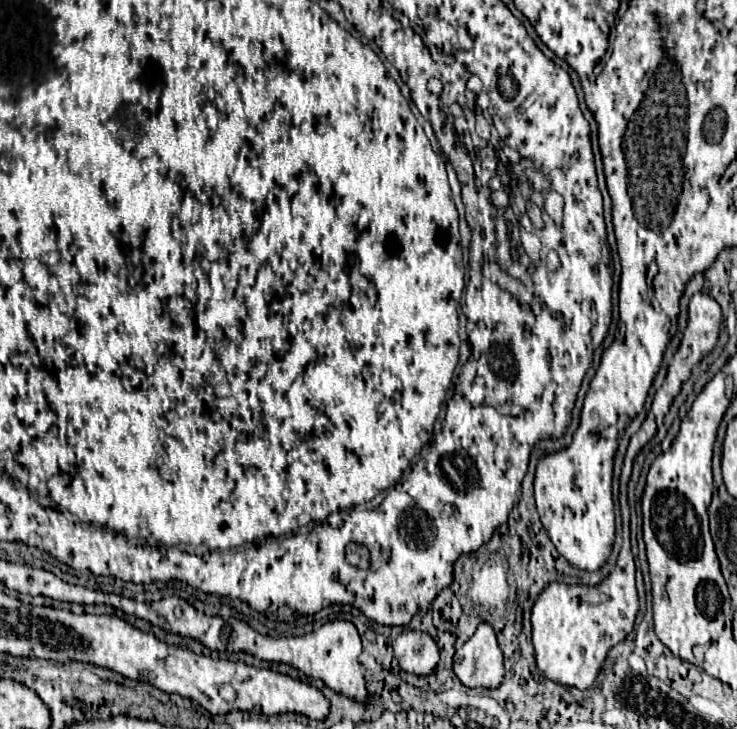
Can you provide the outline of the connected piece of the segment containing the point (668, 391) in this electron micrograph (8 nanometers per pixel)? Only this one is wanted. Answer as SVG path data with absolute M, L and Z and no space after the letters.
M705 292L693 294L691 300L689 300L687 328L685 328L685 332L683 332L683 340L681 340L679 348L677 348L677 352L675 352L675 356L673 356L673 360L671 360L671 364L669 364L669 368L667 368L667 376L665 376L661 388L657 390L657 394L655 394L655 398L653 398L653 406L651 406L651 410L647 412L647 420L643 422L641 430L639 430L639 432L631 438L631 442L629 442L629 448L627 448L627 454L625 454L625 462L623 462L623 470L621 470L621 478L619 478L619 500L621 500L621 506L623 506L623 500L627 498L627 496L625 496L625 494L627 494L627 482L629 482L629 476L631 476L633 458L635 458L635 456L639 454L639 450L641 450L641 446L639 446L641 440L647 436L647 430L649 430L649 428L651 428L653 434L657 432L657 428L659 428L659 424L663 422L663 418L665 418L665 414L667 414L673 398L675 398L677 392L681 390L681 384L691 376L691 368L693 368L695 364L699 364L701 358L715 346L717 336L719 336L719 328L721 328L721 308L719 308L719 304L717 304L709 294L705 294Z

